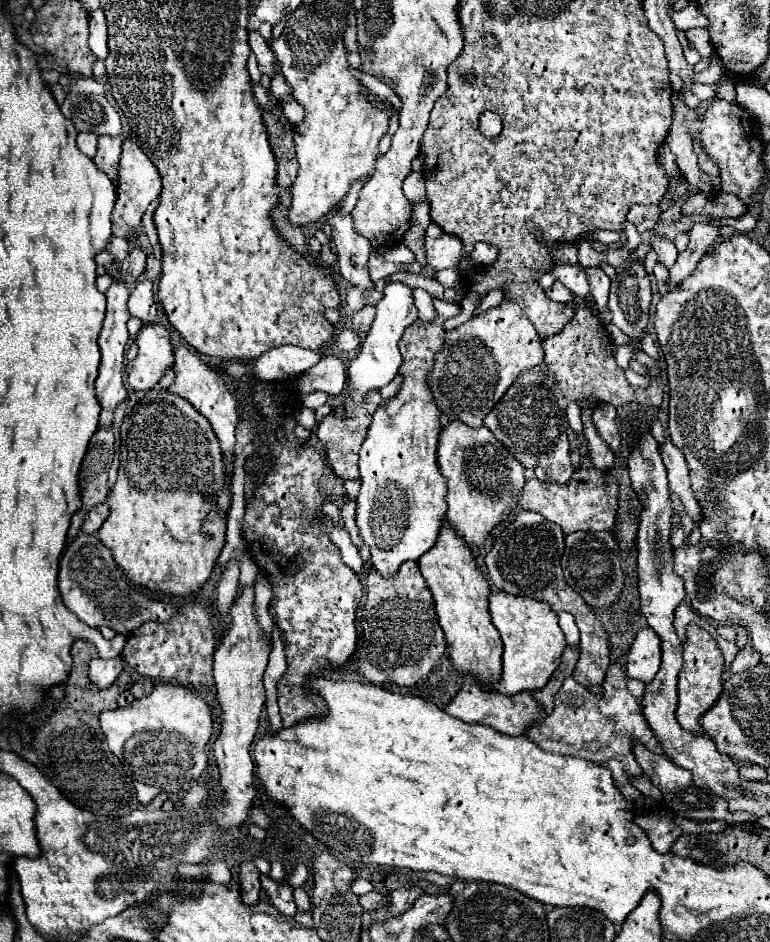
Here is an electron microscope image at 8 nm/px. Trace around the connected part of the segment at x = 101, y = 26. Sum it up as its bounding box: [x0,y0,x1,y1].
[90,9,108,59]

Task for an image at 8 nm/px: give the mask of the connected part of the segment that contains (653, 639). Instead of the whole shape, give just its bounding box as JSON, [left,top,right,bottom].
[626,627,660,683]

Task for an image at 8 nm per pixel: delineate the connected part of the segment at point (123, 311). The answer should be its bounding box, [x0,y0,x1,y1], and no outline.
[96,281,130,409]

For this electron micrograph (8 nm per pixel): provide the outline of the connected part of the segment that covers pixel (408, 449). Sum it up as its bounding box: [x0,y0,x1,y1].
[356,300,460,579]

